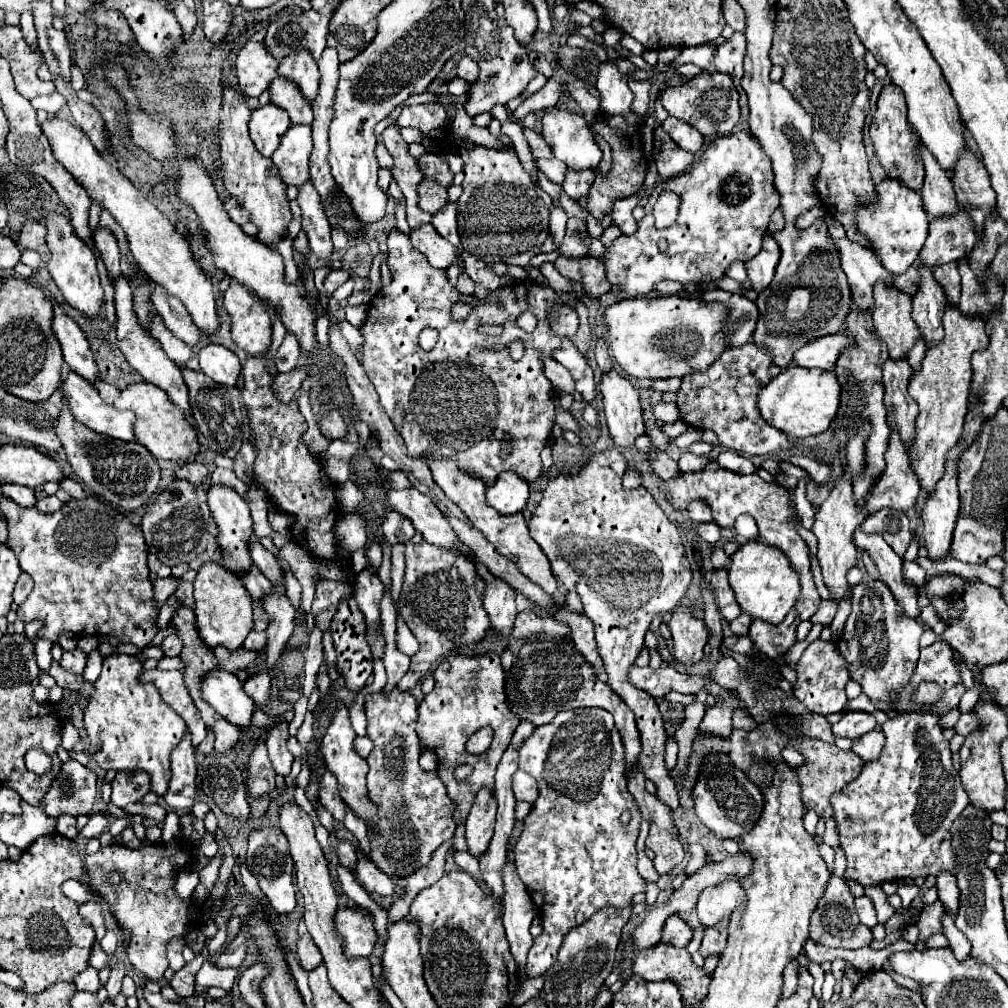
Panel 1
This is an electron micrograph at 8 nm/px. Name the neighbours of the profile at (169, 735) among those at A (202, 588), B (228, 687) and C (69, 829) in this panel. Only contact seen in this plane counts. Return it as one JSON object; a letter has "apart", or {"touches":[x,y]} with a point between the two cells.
{"A":"apart","B":"apart","C":"apart"}

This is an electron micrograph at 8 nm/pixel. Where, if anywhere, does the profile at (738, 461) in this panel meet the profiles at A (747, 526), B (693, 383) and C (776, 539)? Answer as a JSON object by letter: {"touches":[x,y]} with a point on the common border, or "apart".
{"A":"apart","B":{"touches":[734,450]},"C":{"touches":[734,470]}}

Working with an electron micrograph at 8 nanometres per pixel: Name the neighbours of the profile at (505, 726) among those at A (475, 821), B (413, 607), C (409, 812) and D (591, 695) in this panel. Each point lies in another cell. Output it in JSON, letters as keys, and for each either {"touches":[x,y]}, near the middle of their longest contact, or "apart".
{"A":{"touches":[473,800]},"B":{"touches":[448,655]},"C":{"touches":[449,797]},"D":{"touches":[508,699]}}

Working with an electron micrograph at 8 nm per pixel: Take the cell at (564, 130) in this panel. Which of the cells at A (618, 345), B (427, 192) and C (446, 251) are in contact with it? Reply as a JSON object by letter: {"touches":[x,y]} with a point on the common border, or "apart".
{"A":"apart","B":"apart","C":"apart"}

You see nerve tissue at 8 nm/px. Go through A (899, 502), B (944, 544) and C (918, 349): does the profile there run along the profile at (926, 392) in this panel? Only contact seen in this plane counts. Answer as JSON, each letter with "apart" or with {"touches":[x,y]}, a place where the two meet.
{"A":{"touches":[912,469]},"B":{"touches":[942,473]},"C":{"touches":[921,360]}}

